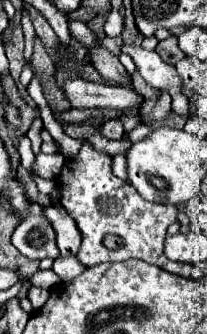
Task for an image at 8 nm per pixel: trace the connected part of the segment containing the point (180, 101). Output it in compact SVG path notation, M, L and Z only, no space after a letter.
M121 43L121 53L129 55L139 71L139 75L145 79L147 85L167 91L173 99L173 111L189 117L189 99L181 93L181 81L179 75L175 73L173 65L167 65L155 51L147 51L137 45Z

